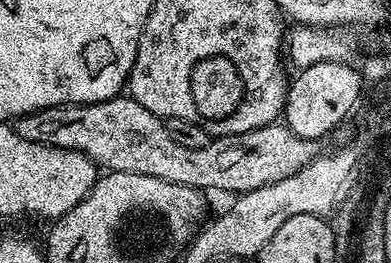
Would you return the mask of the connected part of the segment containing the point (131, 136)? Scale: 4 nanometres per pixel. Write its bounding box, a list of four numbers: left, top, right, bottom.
[16,95,320,195]

